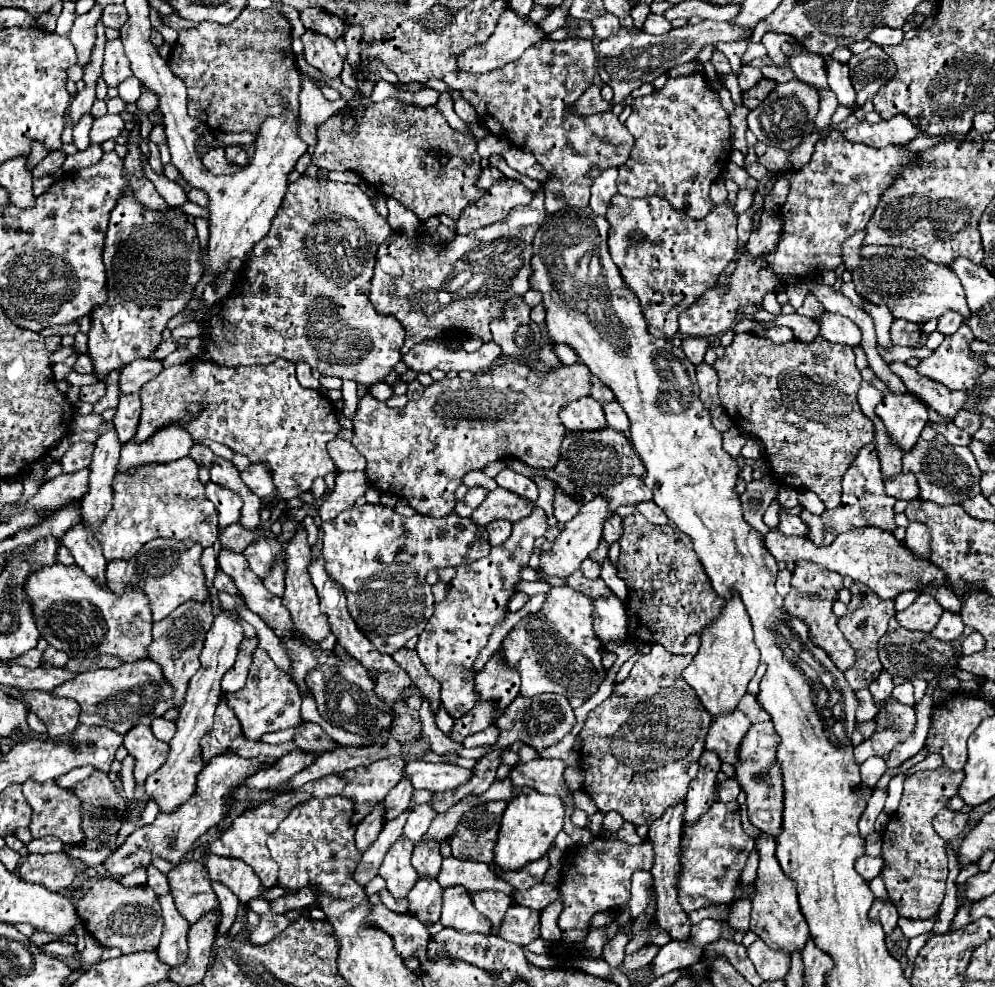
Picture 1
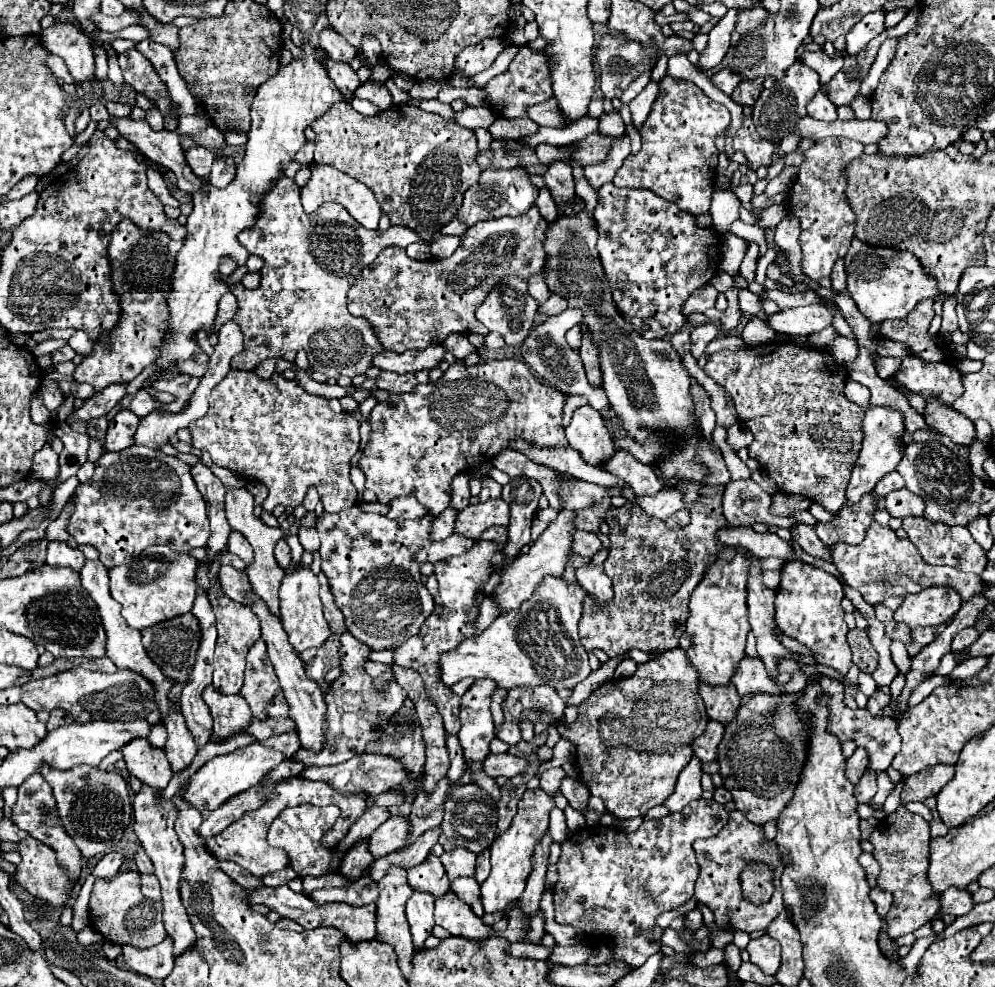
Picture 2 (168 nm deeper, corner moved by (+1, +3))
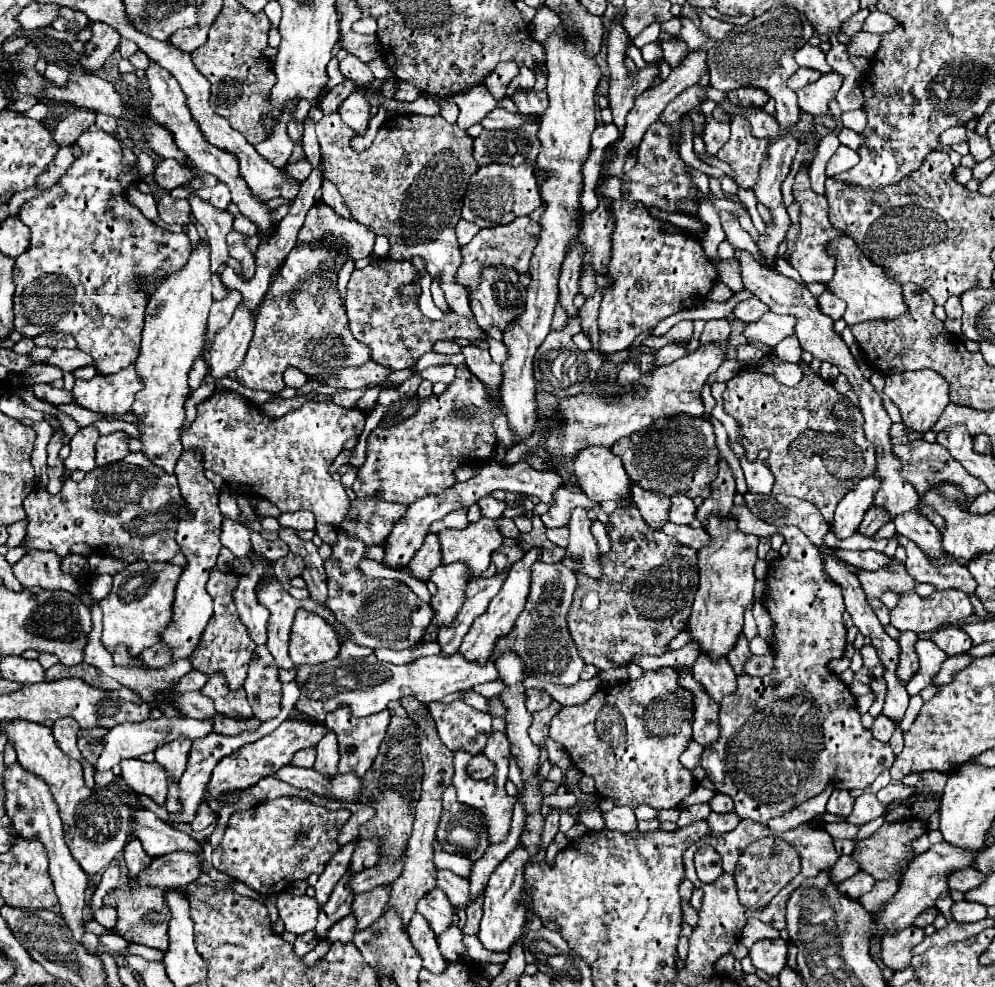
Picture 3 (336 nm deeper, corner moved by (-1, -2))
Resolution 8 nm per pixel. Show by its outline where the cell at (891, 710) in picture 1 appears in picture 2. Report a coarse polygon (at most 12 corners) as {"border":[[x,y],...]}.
{"border":[[858,749],[846,761],[846,777],[858,785],[866,771],[866,751]]}

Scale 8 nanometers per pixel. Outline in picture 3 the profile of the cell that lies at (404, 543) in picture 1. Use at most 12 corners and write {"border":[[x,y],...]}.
{"border":[[338,530],[324,562],[348,638],[406,650],[432,606],[400,580],[360,570],[368,546]]}

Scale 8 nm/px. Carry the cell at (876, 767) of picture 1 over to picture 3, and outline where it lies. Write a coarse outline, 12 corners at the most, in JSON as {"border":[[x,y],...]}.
{"border":[[862,794],[848,816],[850,824],[866,824],[884,816],[886,804],[876,794]]}

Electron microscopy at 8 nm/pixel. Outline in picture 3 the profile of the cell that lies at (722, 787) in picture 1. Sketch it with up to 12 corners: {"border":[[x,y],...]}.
{"border":[[716,794],[710,800],[714,812],[732,812],[732,798]]}

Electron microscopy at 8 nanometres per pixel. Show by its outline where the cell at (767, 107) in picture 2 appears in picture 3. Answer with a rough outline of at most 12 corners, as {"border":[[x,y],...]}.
{"border":[[798,68],[790,78],[790,88],[800,90],[816,82],[822,74]]}

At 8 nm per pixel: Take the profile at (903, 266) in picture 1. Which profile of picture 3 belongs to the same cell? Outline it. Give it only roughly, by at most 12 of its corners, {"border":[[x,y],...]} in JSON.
{"border":[[848,236],[830,242],[828,288],[848,326],[908,312],[902,284]]}

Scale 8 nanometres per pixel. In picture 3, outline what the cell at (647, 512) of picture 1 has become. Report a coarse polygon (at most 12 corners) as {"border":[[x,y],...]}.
{"border":[[684,494],[670,498],[670,522],[690,524],[696,506]]}

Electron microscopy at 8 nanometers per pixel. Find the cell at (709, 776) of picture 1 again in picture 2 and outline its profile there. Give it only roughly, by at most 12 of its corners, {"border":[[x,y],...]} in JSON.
{"border":[[708,719],[692,743],[700,761],[714,761],[722,723]]}

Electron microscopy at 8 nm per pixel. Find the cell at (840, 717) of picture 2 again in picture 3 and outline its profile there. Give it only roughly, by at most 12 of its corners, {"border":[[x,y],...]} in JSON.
{"border":[[796,526],[762,604],[776,670],[738,678],[700,766],[766,824],[830,780],[864,790],[894,750],[826,666],[840,586]]}

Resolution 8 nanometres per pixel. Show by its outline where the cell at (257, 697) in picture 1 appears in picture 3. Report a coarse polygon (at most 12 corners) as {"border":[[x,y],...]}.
{"border":[[256,646],[244,682],[254,718],[280,714],[278,666]]}

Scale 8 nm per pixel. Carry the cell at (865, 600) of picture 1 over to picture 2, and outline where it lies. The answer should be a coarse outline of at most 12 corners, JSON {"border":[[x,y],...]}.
{"border":[[852,629],[848,643],[852,661],[860,671],[872,673],[878,653],[872,649],[868,631]]}

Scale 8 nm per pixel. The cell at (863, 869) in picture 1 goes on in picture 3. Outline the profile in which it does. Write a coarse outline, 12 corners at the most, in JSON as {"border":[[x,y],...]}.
{"border":[[862,870],[840,882],[840,892],[860,898],[876,880]]}

